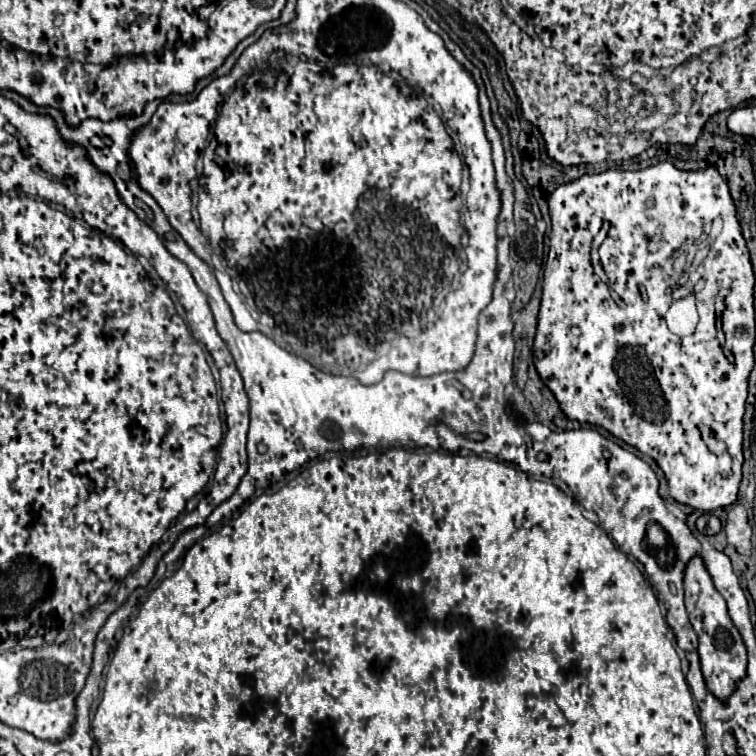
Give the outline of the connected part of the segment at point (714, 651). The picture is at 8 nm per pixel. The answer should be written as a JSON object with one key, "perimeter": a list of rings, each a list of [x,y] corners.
{"perimeter":[[[692,556],[686,570],[684,570],[684,592],[686,592],[686,610],[690,616],[690,624],[694,626],[698,634],[698,654],[700,654],[700,666],[704,680],[708,684],[708,690],[720,698],[726,700],[734,692],[734,684],[744,678],[746,674],[746,646],[732,624],[726,602],[720,596],[720,592],[712,584],[712,576],[708,574],[704,560],[700,556]]]}

